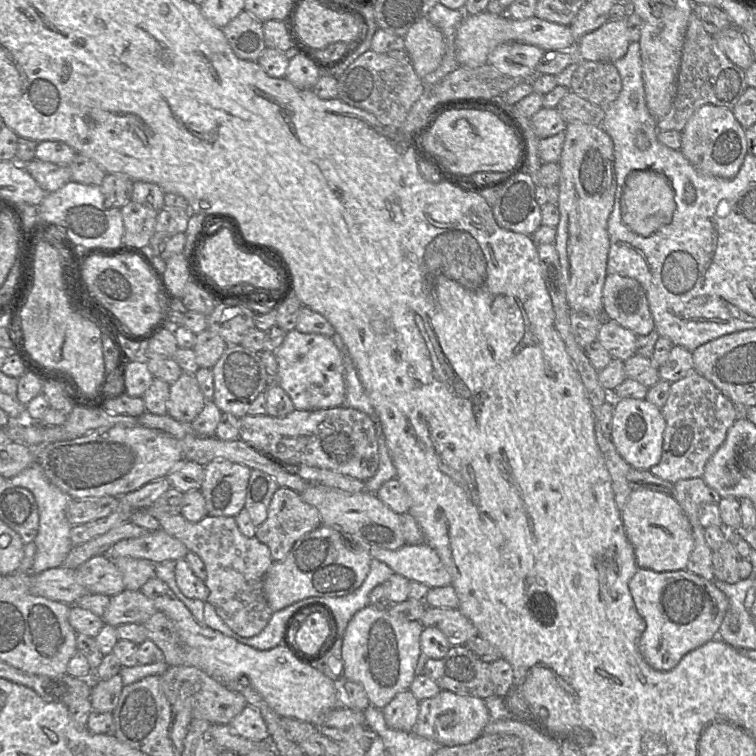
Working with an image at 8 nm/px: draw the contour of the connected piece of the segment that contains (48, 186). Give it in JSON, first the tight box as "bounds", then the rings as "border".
{"bounds":[24,159,71,192],"border":[[[34,159],[24,166],[46,192],[57,191],[71,181],[69,165],[58,165]]]}

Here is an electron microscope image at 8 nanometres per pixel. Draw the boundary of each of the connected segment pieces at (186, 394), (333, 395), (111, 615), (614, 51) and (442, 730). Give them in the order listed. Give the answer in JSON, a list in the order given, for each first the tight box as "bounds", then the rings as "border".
[{"bounds":[167,372,206,423],"border":[[[183,372],[170,384],[167,414],[182,423],[191,423],[202,411],[206,399],[194,374]]]},{"bounds":[274,329,344,410],"border":[[[293,329],[287,331],[283,343],[274,353],[278,363],[278,385],[290,397],[295,409],[319,410],[344,404],[344,355],[331,337]]]},{"bounds":[101,589,156,627],"border":[[[124,589],[110,597],[109,605],[101,618],[113,627],[125,623],[143,624],[156,611],[153,601],[141,591]]]},{"bounds":[576,16,630,63],"border":[[[625,16],[619,20],[608,20],[582,36],[576,43],[576,53],[580,60],[614,63],[627,53],[630,43]]]},{"bounds":[413,690,490,746],"border":[[[441,690],[437,695],[420,701],[413,732],[417,736],[434,740],[441,746],[455,746],[470,743],[480,737],[490,721],[485,699]]]}]

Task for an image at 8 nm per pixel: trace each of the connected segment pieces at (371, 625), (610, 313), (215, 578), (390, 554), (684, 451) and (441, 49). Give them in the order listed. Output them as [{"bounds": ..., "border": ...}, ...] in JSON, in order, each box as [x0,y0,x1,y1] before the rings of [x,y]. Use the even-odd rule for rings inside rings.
[{"bounds":[342,604,423,710],"border":[[[370,604],[362,608],[350,619],[342,638],[343,677],[363,686],[370,704],[382,710],[398,693],[408,690],[416,676],[423,628],[419,620],[404,621],[392,616],[387,609],[377,609]]]},{"bounds":[603,274,655,336],"border":[[[607,274],[603,287],[603,316],[637,336],[655,330],[655,324],[643,287],[633,278]]]},{"bounds":[147,505,274,637],"border":[[[153,505],[147,509],[159,521],[160,529],[179,539],[189,551],[201,558],[207,573],[204,581],[209,589],[207,602],[214,607],[215,612],[224,623],[242,637],[252,637],[260,633],[273,613],[268,606],[263,590],[264,576],[274,562],[269,548],[255,536],[250,538],[244,536],[240,532],[234,517],[207,515],[198,522],[190,522],[181,514],[166,513],[153,507]]]},{"bounds":[370,543,452,588],"border":[[[427,543],[405,544],[395,550],[370,547],[371,557],[388,565],[394,573],[433,588],[450,585],[452,577],[436,551]]]},{"bounds":[649,370,739,484],"border":[[[695,370],[670,384],[669,397],[661,412],[665,419],[661,460],[649,471],[673,484],[703,476],[707,462],[725,441],[729,428],[739,417],[738,406]]]},{"bounds":[403,17,445,78],"border":[[[427,17],[416,21],[403,38],[405,50],[420,78],[437,69],[445,53],[445,42],[442,32]]]}]

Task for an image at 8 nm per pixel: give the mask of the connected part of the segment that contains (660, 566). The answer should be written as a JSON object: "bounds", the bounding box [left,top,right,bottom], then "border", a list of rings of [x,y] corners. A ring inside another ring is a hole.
{"bounds":[622,489,694,572],"border":[[[634,489],[622,510],[622,521],[639,568],[656,572],[686,569],[694,547],[693,531],[689,520],[672,495],[649,489]]]}

